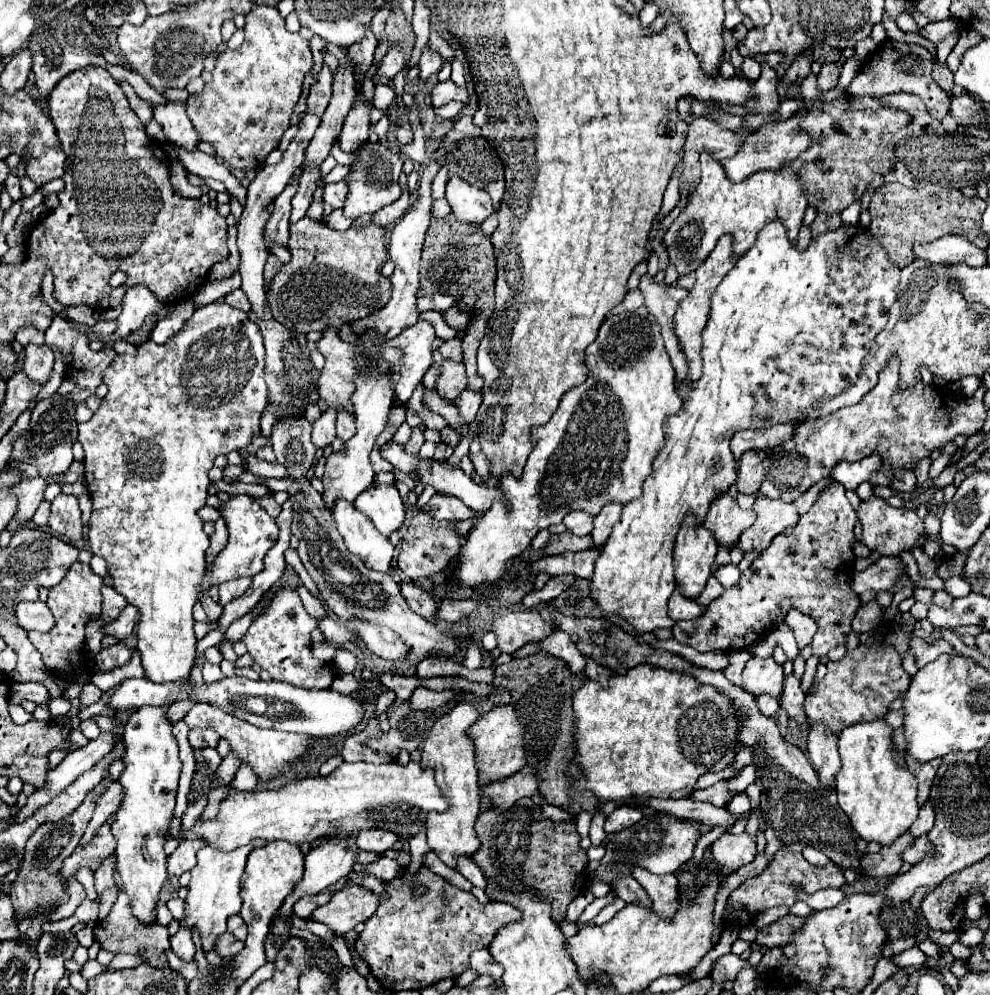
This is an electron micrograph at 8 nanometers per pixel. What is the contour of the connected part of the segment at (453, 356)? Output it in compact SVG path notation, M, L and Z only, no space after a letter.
M448 339L438 351L448 361L456 361L456 363L462 361L462 341L460 339Z

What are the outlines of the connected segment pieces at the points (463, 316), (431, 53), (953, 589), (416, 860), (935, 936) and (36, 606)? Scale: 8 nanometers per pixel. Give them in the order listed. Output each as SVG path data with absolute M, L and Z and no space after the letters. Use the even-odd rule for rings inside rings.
M452 307L452 309L448 309L446 313L444 313L444 319L446 319L446 323L452 327L452 329L456 329L456 331L464 331L466 329L466 325L468 325L468 313L464 313L464 311L458 311L458 307Z
M426 45L424 51L422 51L422 57L420 57L420 63L418 65L420 65L420 77L422 79L430 79L434 73L438 73L442 69L444 59L440 57L438 51L434 51L434 49L430 49Z
M956 575L956 577L946 579L946 591L952 597L964 597L964 595L968 595L972 591L972 583L964 575Z
M418 833L416 837L412 837L410 839L410 853L412 853L412 863L408 865L408 873L412 873L412 875L416 875L418 871L420 871L420 867L422 867L422 855L424 853L428 853L430 851L430 847L426 845L426 833Z
M930 930L928 932L928 938L941 947L949 948L954 942L959 939L959 931L937 931Z
M42 601L20 603L16 607L16 617L18 617L20 627L26 631L36 629L40 633L48 633L54 627L54 615L50 613L48 605Z

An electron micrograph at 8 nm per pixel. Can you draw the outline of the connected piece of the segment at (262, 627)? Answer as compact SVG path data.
M282 589L280 593L276 593L268 609L258 619L252 621L242 641L248 647L250 657L262 667L262 670L268 671L273 680L288 681L300 687L324 689L332 685L336 677L336 669L334 663L320 661L312 655L310 633L314 627L316 627L316 619L312 619L306 613L298 593L294 593L292 589Z

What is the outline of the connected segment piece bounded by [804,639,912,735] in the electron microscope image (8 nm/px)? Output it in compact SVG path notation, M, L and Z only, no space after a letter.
M886 639L874 641L872 645L858 645L848 651L840 661L828 661L828 671L818 681L812 681L810 693L806 697L806 715L808 721L824 721L832 733L840 733L844 727L859 722L876 721L878 713L886 713L888 705L902 695L910 685L910 675L902 669L902 659L898 651L886 643Z

